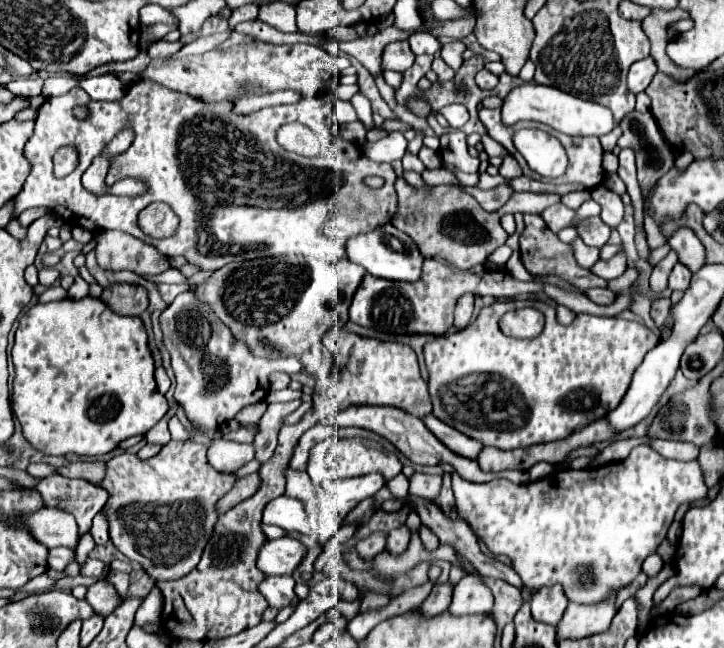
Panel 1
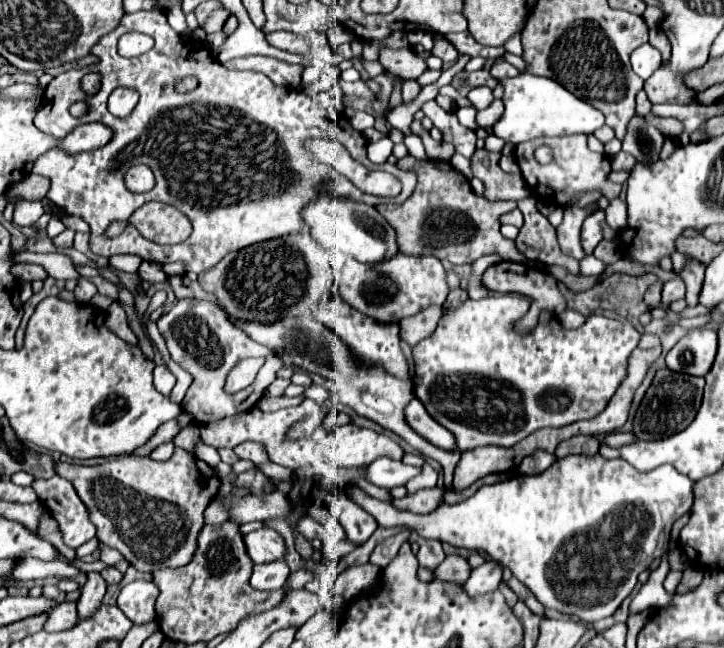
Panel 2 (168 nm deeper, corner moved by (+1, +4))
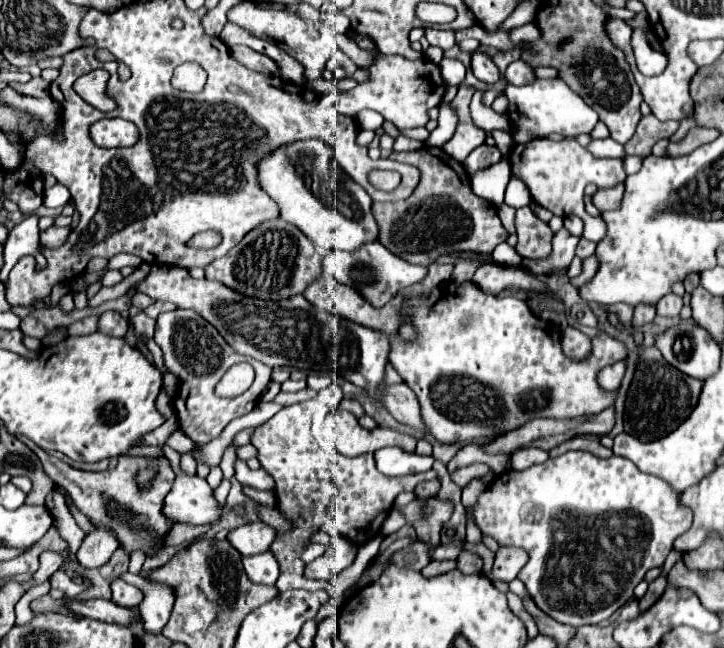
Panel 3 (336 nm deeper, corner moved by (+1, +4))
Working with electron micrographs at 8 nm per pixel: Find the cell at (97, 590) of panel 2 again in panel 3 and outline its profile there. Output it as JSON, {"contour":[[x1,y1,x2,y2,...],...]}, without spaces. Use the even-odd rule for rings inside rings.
{"contour":[[95,528,93,534,85,536,85,540,77,552,77,558,79,558,79,564,85,568,99,568,109,562,111,554,117,548,119,548,119,542,111,532,103,530,103,528]]}

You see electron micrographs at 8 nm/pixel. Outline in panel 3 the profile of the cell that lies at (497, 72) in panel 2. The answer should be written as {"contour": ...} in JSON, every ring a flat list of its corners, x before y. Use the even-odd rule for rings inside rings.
{"contour":[[515,60,507,66,505,70,505,78,515,84,515,86,521,86,521,84,529,84,531,80,535,80,533,76,533,68,529,64,525,64,523,60]]}

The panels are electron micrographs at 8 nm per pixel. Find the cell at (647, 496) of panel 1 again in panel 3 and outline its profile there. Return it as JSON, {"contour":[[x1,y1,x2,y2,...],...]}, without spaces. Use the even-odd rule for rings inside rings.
{"contour":[[577,450,549,458,545,464,531,466,523,472,507,470,497,474,479,500,465,508,465,520,471,518,481,534,491,536,499,546,523,548,529,554,517,578,545,614,561,624,585,626,611,618,611,614,633,596,633,588,643,580,645,572,663,566,673,548,673,540,681,536,693,520,691,510,681,504,679,496,671,484,639,472,627,458,611,456,603,460,591,452],[603,540,617,540,613,552,603,548]]}

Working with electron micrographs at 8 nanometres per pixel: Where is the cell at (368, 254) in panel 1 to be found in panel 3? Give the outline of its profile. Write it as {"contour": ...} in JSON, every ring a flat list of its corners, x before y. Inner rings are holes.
{"contour":[[301,140,301,142,287,144,283,148,275,150,265,160,261,160,257,170,259,170,261,188,279,204,281,218,295,224,313,242,313,246,317,248,317,252,321,256,325,256,331,250,353,252,353,250,361,248,363,244,377,242,379,230,377,230,377,222,375,222,373,212,371,212,369,194,361,186,357,186,339,166,335,166,333,150,325,142]]}

